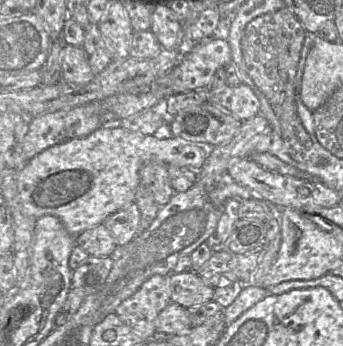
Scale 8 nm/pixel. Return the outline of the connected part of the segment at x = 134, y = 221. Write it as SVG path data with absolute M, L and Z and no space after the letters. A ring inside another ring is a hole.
M135 202L110 215L102 224L109 230L118 246L129 244L137 235L140 211Z

